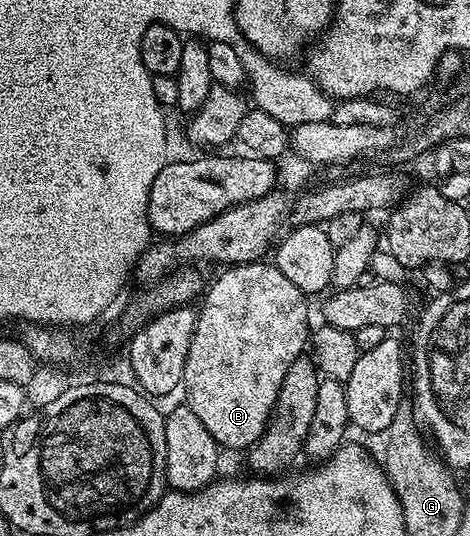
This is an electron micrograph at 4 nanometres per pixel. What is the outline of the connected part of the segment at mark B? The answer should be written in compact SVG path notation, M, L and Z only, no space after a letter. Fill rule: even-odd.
M274 263L236 264L220 272L223 273L212 284L210 281L209 287L198 305L195 329L189 344L189 358L185 360L185 374L181 388L184 393L187 391L186 407L191 408L193 414L197 414L197 418L204 424L205 430L209 430L209 434L213 434L213 438L219 443L220 449L243 448L242 450L249 450L263 437L263 432L267 429L267 424L271 420L271 411L275 408L278 395L281 394L281 382L285 382L285 374L289 371L289 366L293 366L296 358L304 355L305 349L308 347L307 304L303 301L306 300L305 293L297 290L297 286L293 286L293 282L289 282L289 278L285 278L285 274L281 274L281 270L277 270Z

